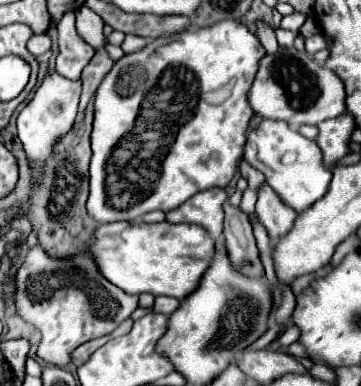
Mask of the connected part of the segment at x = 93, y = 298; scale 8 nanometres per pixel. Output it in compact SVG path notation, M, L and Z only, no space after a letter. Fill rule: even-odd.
M37 245L27 253L17 271L17 311L41 331L37 357L57 367L67 367L71 353L79 345L117 329L117 325L139 307L137 299L137 295L121 291L101 275L89 247L83 247L71 257L49 257L47 251Z

